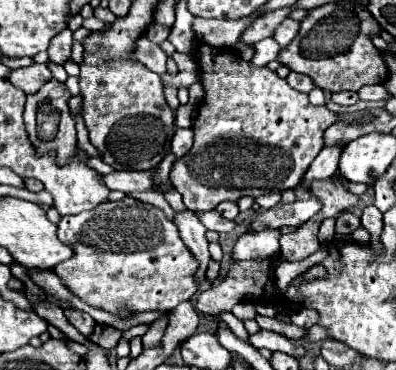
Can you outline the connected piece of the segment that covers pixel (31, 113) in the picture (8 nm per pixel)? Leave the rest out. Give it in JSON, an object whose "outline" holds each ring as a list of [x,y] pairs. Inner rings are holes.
{"outline":[[[52,78],[50,82],[46,82],[40,88],[40,92],[36,92],[34,96],[28,96],[26,112],[24,112],[26,132],[34,146],[36,156],[44,156],[54,150],[56,164],[60,164],[60,166],[66,164],[76,154],[76,122],[74,122],[74,116],[70,114],[68,98],[70,98],[70,92],[66,90],[66,86]]]}

